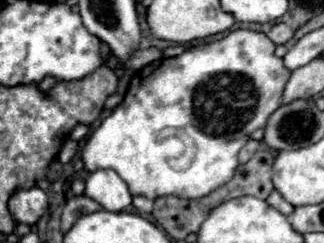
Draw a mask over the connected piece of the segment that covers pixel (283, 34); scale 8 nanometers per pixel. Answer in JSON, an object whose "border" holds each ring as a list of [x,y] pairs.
{"border":[[[276,23],[270,31],[268,31],[268,39],[276,45],[282,45],[282,43],[288,43],[294,35],[294,29],[290,29],[286,23]]]}

